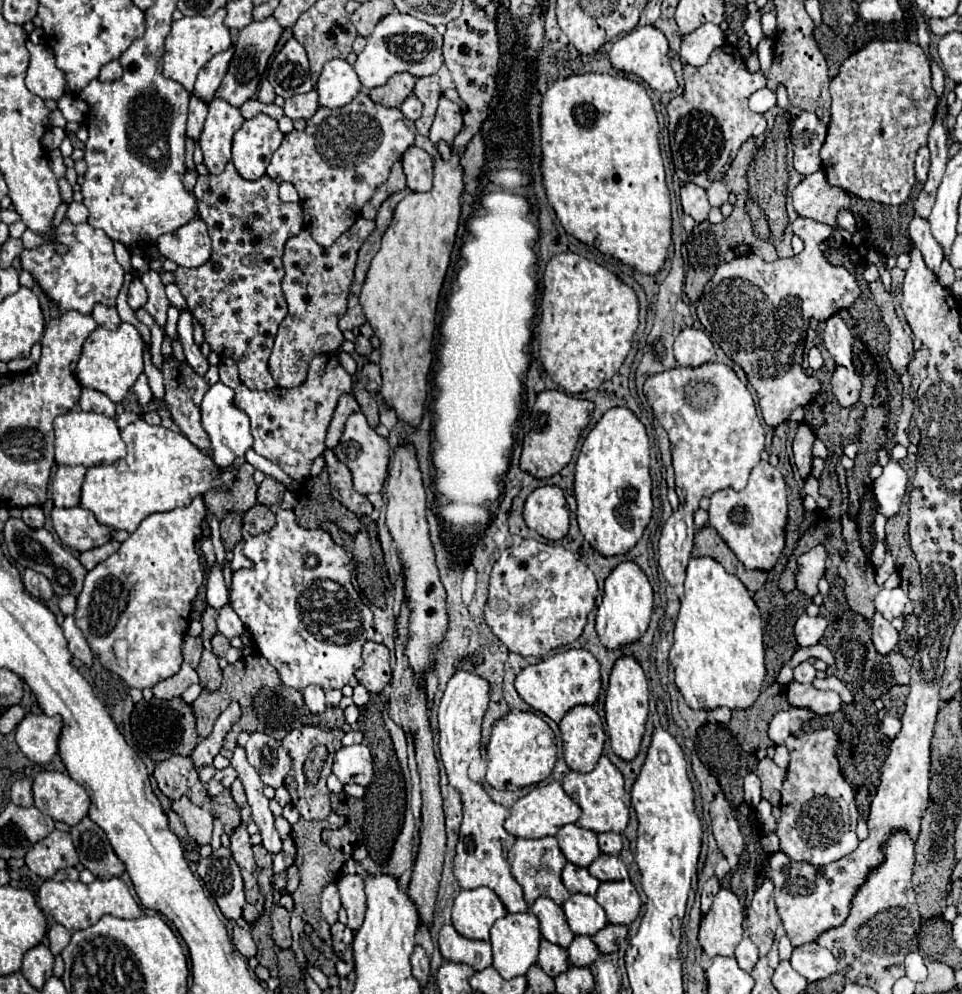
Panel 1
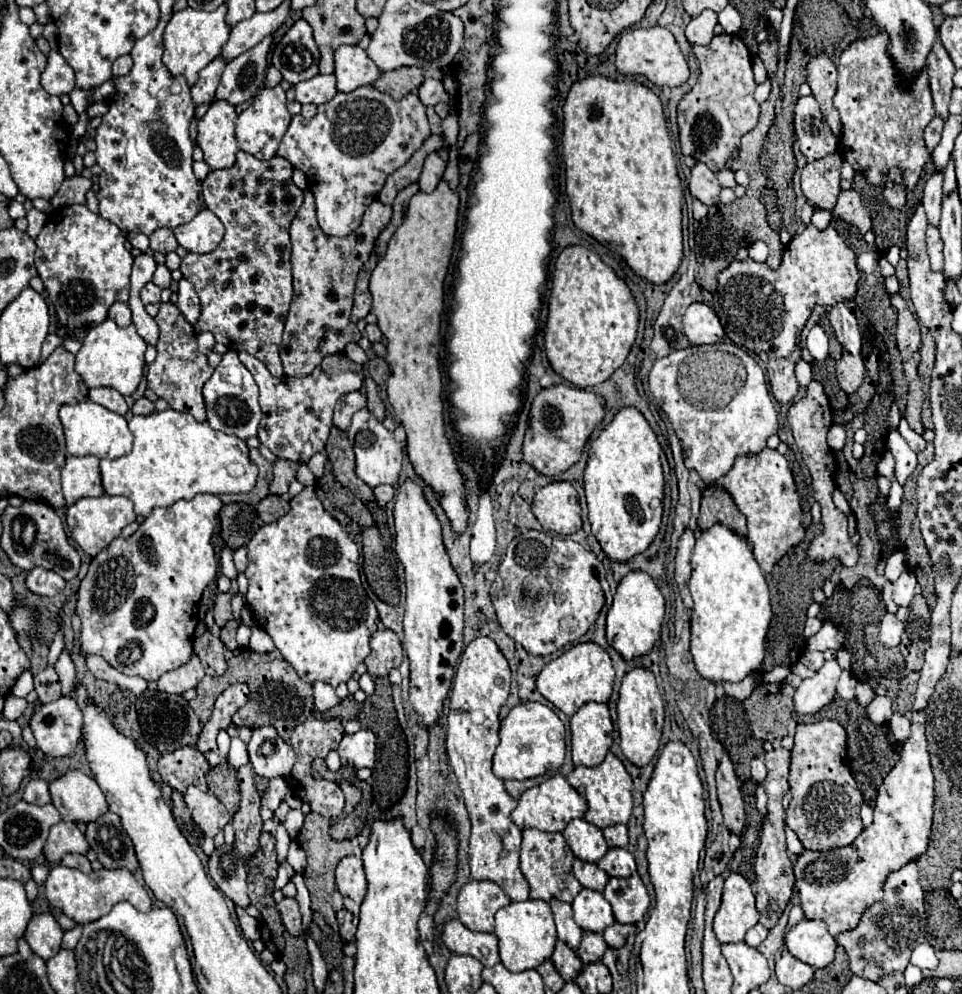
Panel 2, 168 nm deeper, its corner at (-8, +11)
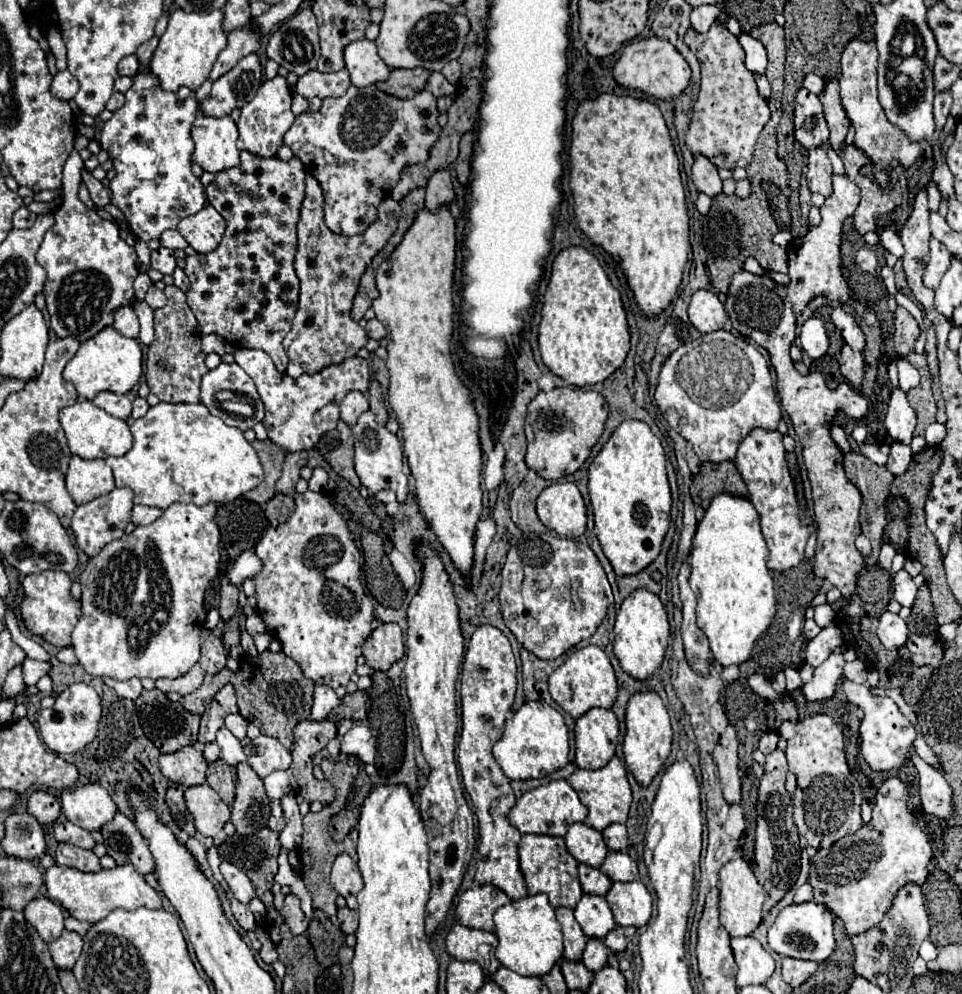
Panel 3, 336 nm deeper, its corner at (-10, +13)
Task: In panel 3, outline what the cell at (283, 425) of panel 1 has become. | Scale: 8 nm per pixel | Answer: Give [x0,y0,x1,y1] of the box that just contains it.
[234,347,370,453]

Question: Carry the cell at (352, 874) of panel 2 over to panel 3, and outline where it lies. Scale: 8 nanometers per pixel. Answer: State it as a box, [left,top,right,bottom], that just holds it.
[330,853,364,897]

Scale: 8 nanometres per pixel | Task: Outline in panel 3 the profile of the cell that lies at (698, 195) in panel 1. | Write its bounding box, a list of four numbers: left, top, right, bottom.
[692,155,722,197]

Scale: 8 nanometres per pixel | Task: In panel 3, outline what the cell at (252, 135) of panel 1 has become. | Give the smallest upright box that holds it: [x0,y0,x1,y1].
[236,75,294,157]

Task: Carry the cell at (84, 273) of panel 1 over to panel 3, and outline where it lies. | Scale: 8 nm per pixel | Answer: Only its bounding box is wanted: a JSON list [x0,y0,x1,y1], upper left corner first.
[36,151,138,343]

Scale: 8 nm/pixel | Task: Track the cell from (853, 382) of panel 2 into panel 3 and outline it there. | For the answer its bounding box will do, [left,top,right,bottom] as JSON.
[838,345,864,387]

